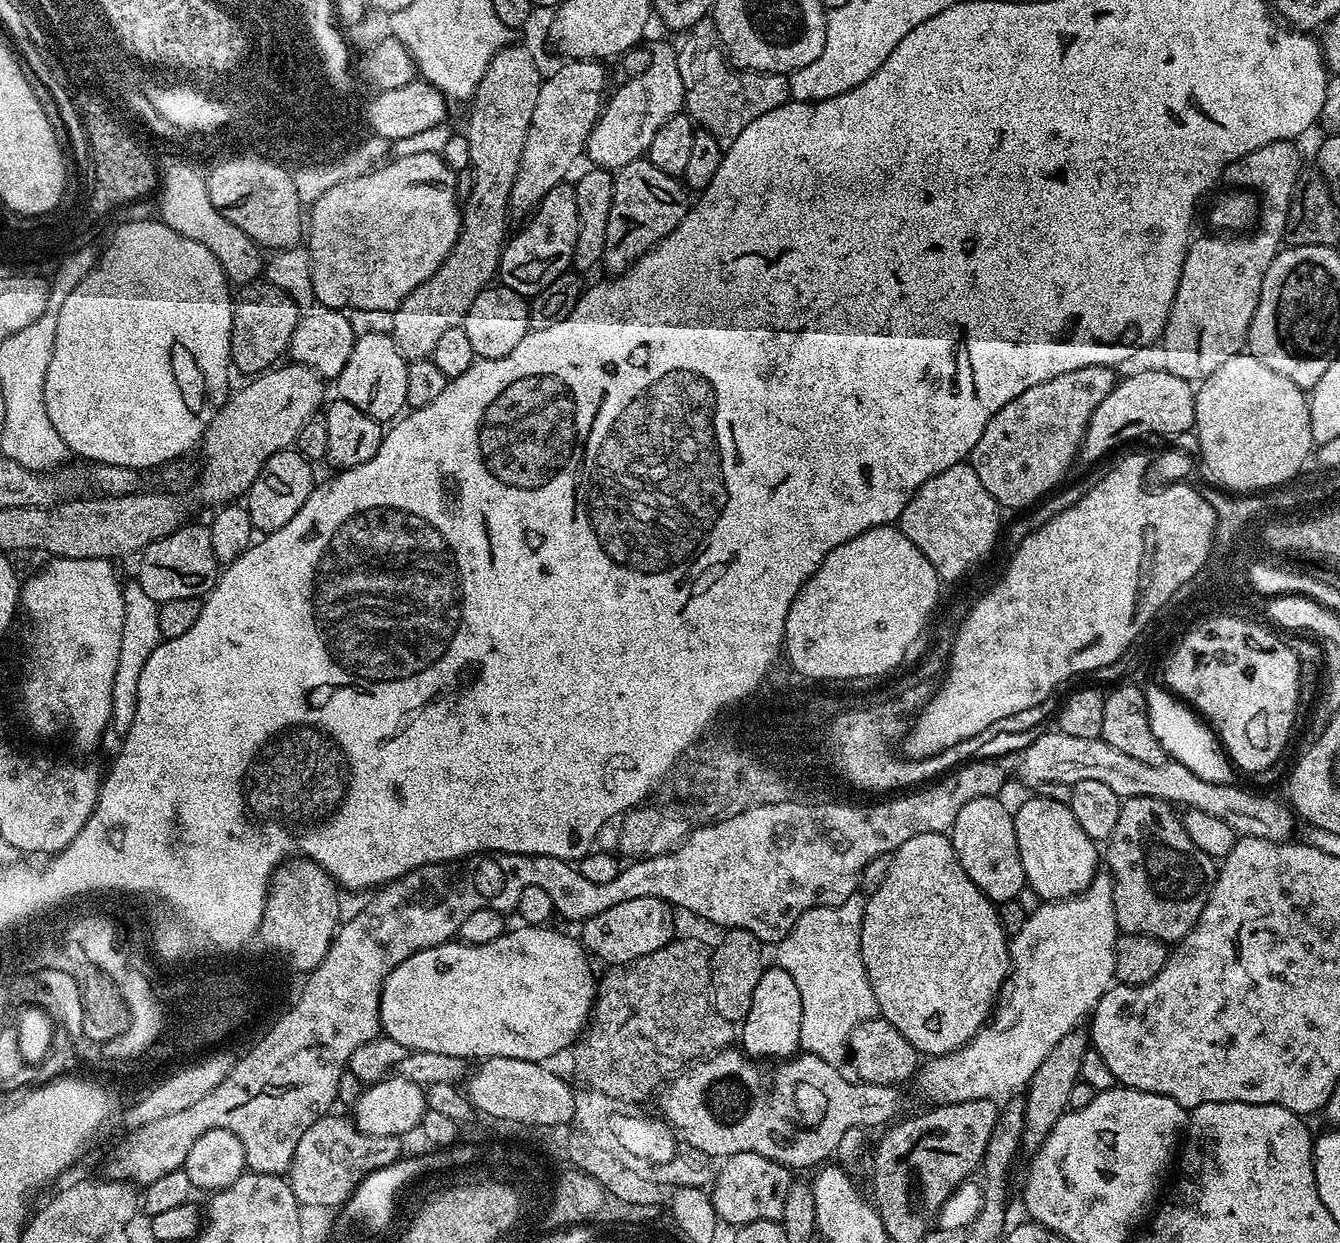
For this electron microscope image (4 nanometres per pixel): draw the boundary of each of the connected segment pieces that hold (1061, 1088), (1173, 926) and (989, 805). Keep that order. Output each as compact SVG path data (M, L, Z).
M1075 1030L1066 1034L1066 1038L1062 1038L1062 1042L1058 1042L1058 1046L1054 1046L1054 1050L1050 1050L1050 1054L1046 1054L1042 1066L1038 1066L1038 1070L1034 1070L1032 1081L1029 1082L1022 1096L1024 1125L1020 1135L1020 1148L1023 1151L1026 1150L1025 1153L1037 1152L1042 1146L1042 1142L1050 1134L1050 1130L1054 1128L1054 1122L1058 1122L1058 1118L1064 1115L1068 1108L1070 1090L1074 1090L1074 1086L1080 1080L1082 1054L1086 1054L1089 1050L1089 1033Z
M1129 796L1120 805L1118 822L1106 842L1106 868L1112 873L1114 914L1121 933L1179 942L1192 931L1206 906L1218 864L1190 842L1176 812L1173 805L1158 798Z
M976 796L958 810L950 829L950 839L962 870L997 905L1014 900L1025 886L1022 858L1018 854L1018 838L1012 821L1013 813L995 796Z

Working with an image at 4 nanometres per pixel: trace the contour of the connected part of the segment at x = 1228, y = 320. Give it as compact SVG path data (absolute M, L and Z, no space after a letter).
M1275 140L1242 158L1238 158L1225 168L1223 179L1232 183L1229 185L1256 193L1258 197L1258 223L1251 234L1232 234L1229 236L1208 234L1212 236L1200 237L1197 235L1189 243L1188 252L1184 255L1178 290L1174 294L1174 302L1168 315L1168 321L1164 324L1164 335L1158 341L1161 360L1159 363L1162 365L1163 371L1189 382L1199 382L1205 380L1210 374L1214 374L1214 370L1218 370L1218 366L1222 366L1222 362L1226 362L1226 358L1241 355L1248 338L1248 328L1256 313L1264 275L1272 259L1277 252L1281 251L1282 241L1286 236L1288 211L1292 205L1292 192L1296 189L1296 179L1300 177L1302 171L1300 152L1295 148L1296 146L1291 140Z

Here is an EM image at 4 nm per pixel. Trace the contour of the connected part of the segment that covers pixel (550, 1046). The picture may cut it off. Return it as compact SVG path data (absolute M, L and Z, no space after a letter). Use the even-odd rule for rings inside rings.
M519 926L513 930L506 930L498 938L485 944L465 944L459 938L445 941L444 944L420 948L410 954L384 980L384 987L380 989L380 1026L383 1035L389 1040L398 1042L405 1050L413 1052L433 1052L434 1054L450 1054L465 1058L487 1058L501 1056L502 1058L518 1058L519 1060L534 1060L548 1062L555 1052L569 1047L584 1032L589 1022L593 1003L598 995L597 977L592 977L592 968L588 965L589 953L575 935L567 936L564 932L555 932L552 926Z

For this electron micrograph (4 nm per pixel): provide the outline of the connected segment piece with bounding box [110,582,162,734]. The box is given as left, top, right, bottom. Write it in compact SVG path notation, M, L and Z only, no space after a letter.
M139 582L124 584L124 605L126 606L126 622L124 623L124 637L122 650L118 654L118 670L114 678L114 694L112 695L113 729L117 728L120 734L127 732L134 722L136 713L136 695L138 694L138 678L142 674L142 666L146 666L146 658L154 654L154 650L162 642L158 614L160 613L157 601L151 600L142 590Z

